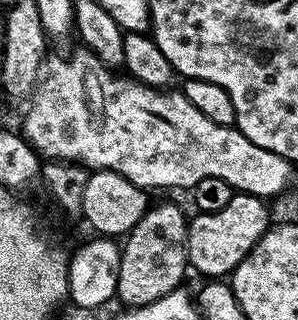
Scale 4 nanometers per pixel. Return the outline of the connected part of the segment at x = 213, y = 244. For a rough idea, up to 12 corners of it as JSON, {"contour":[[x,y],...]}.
{"contour":[[233,192],[188,223],[188,264],[224,279],[270,228],[265,198]]}

